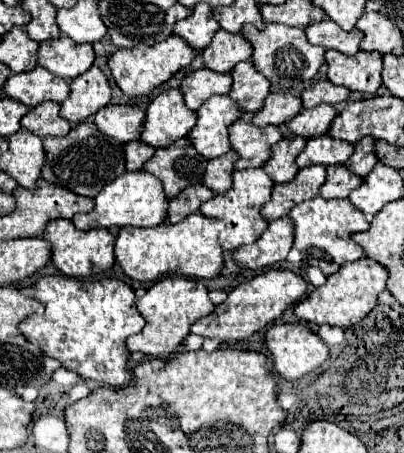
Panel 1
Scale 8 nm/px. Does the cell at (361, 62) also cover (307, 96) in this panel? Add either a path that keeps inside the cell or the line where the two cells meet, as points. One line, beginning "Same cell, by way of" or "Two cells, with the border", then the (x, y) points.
Two cells, with the border (327, 80), (330, 80), (337, 86), (345, 87), (346, 89), (349, 89), (351, 92)

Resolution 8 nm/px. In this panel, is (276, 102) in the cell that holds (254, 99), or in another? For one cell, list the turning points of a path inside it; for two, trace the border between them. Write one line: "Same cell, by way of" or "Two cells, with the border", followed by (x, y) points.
Two cells, with the border (249, 118), (251, 116), (254, 116), (258, 111), (260, 111), (260, 109), (262, 109), (266, 97), (268, 97), (268, 95), (272, 91)

